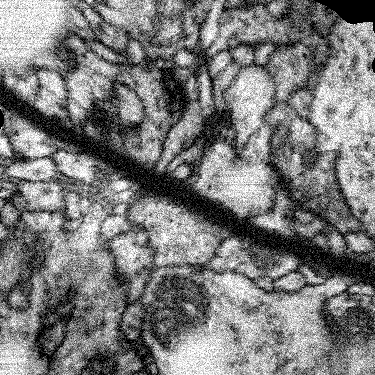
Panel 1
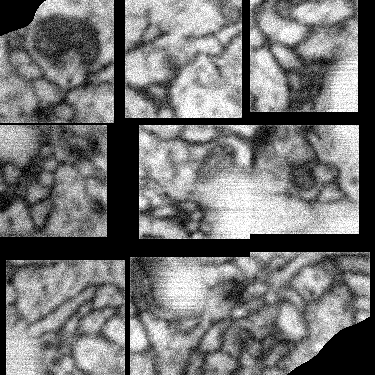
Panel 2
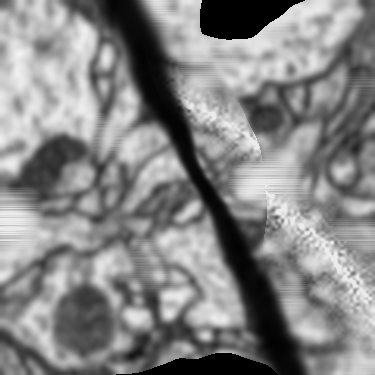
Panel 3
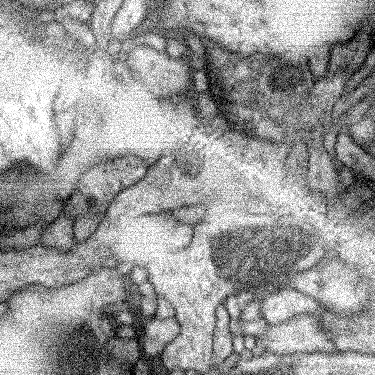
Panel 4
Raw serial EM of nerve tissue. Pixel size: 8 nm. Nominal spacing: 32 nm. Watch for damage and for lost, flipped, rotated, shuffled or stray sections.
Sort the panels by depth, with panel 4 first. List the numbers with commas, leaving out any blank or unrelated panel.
4, 3, 2, 1

